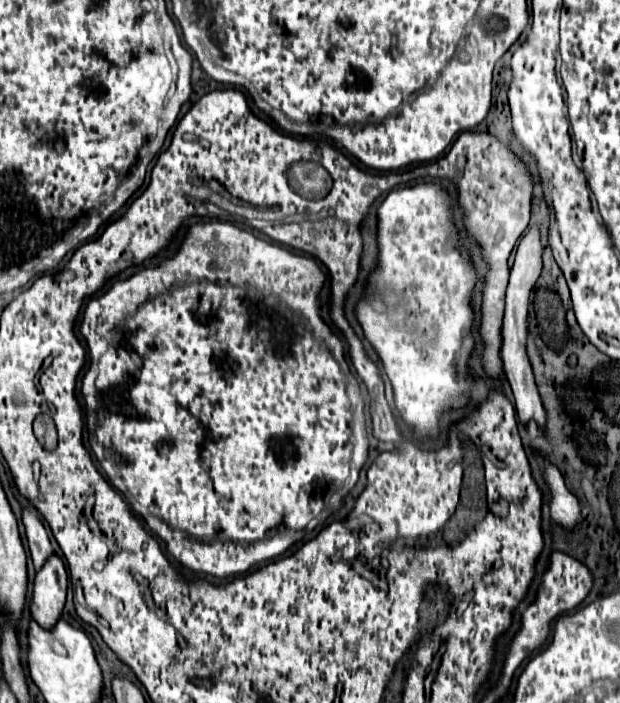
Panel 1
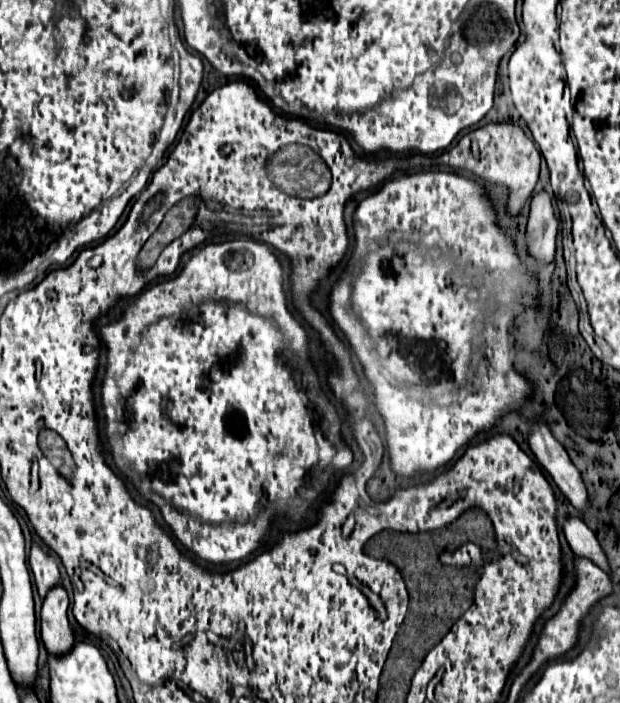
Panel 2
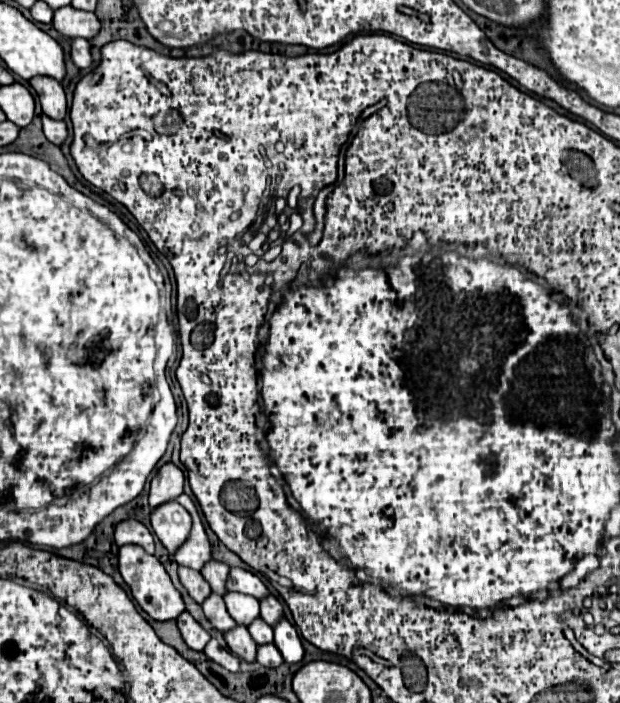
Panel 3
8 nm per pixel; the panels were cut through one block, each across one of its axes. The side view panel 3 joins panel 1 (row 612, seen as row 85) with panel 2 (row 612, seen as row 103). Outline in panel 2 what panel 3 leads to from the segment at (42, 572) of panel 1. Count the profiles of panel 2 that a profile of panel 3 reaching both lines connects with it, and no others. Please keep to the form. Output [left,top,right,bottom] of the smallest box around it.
[40,584,74,654]

